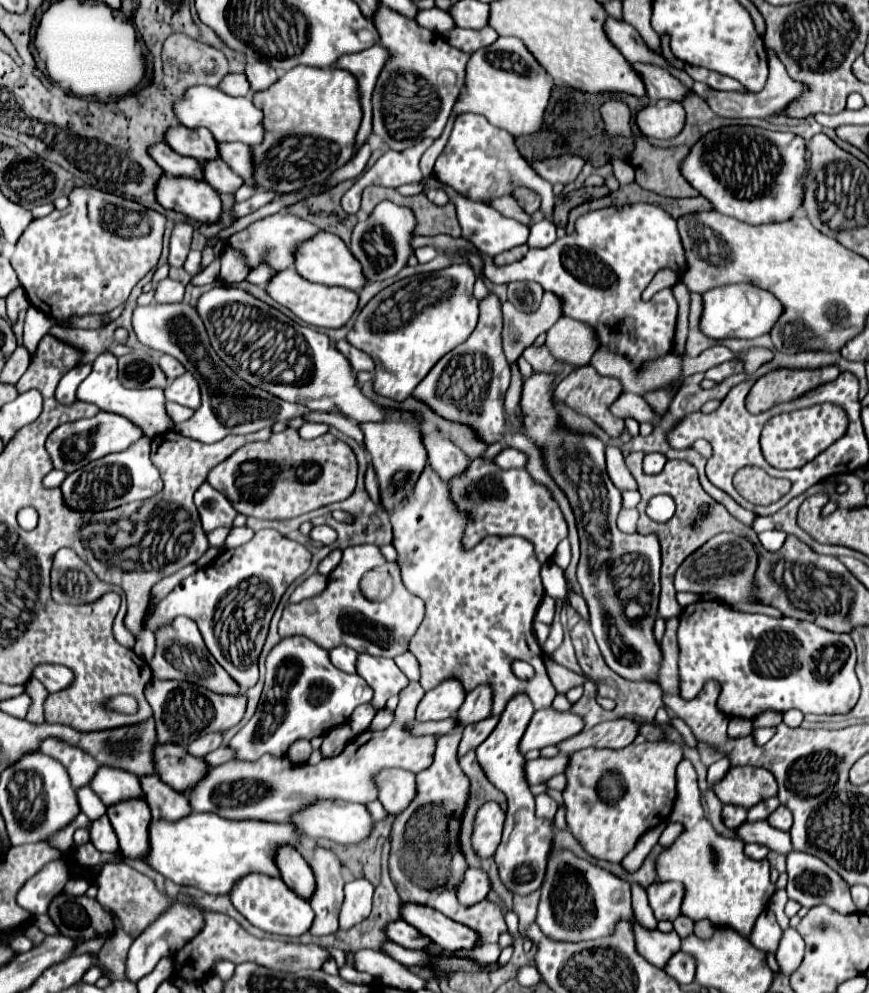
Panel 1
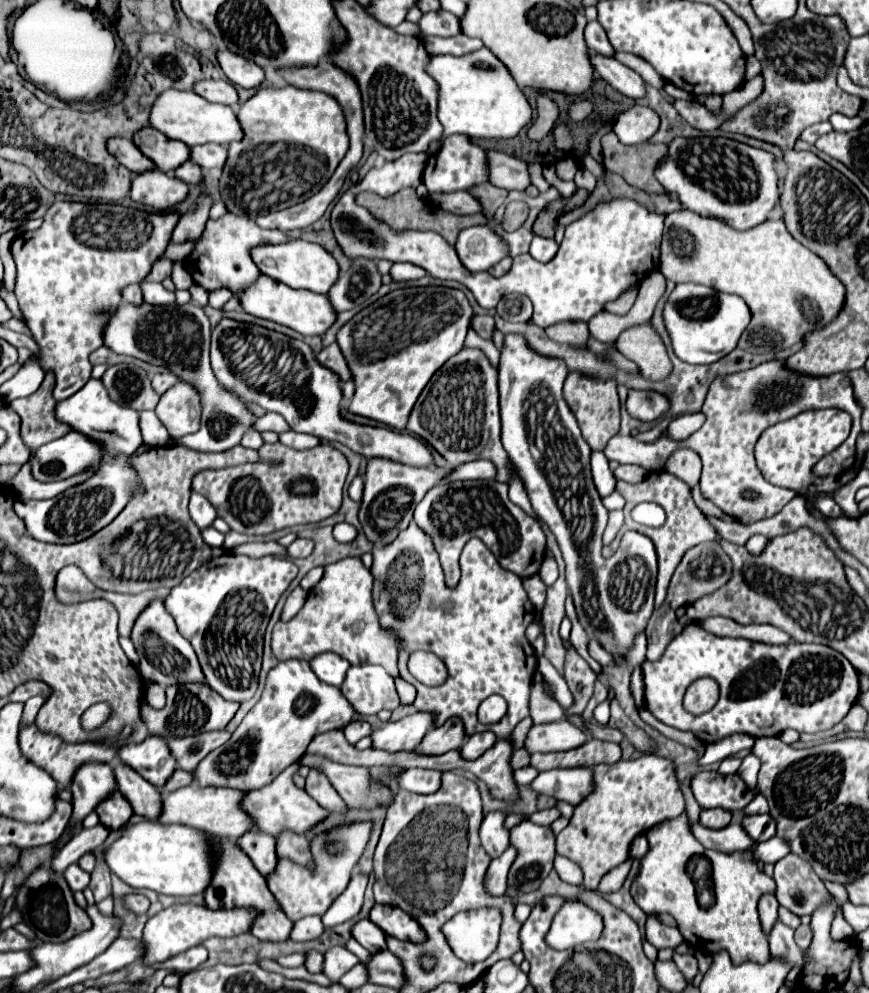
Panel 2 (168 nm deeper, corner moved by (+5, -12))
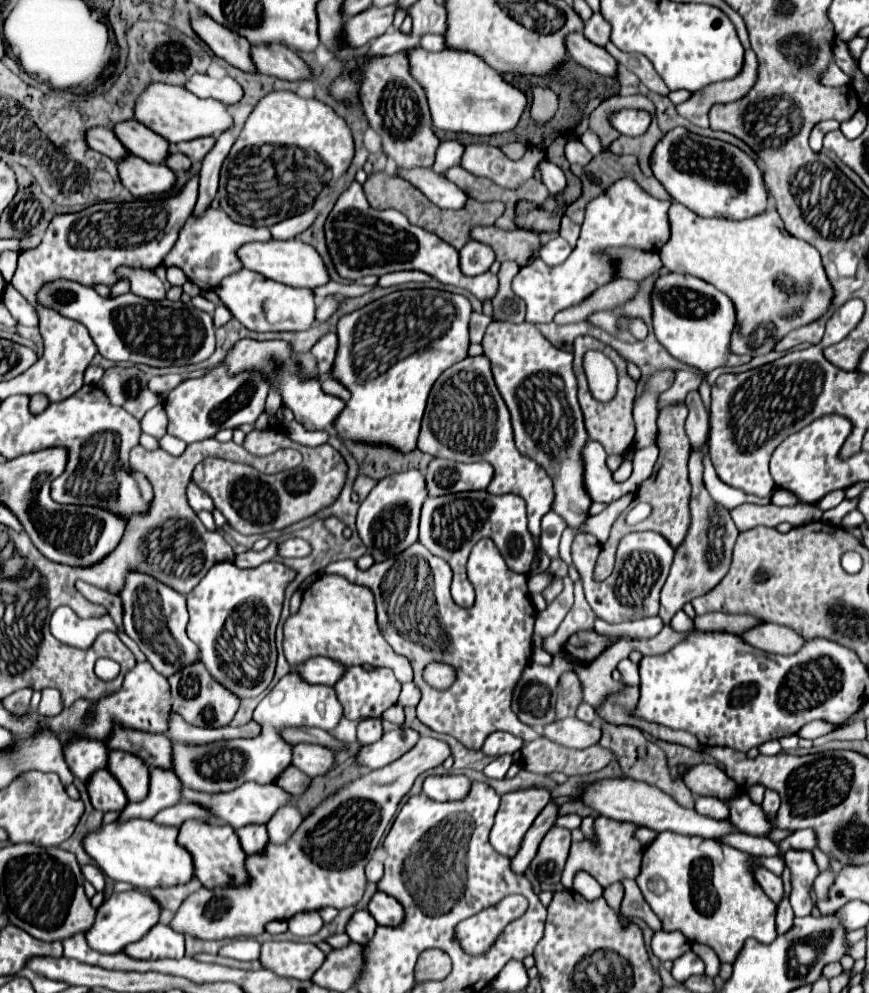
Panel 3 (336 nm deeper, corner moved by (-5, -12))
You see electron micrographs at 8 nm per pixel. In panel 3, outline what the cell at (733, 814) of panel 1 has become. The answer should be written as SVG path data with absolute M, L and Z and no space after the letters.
M698 798L696 810L702 812L704 816L714 816L716 820L728 820L730 818L728 804L718 800L718 798Z

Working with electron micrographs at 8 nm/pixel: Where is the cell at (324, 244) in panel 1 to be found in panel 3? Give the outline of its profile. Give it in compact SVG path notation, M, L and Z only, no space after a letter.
M298 238L292 240L270 240L270 242L250 242L244 244L238 250L238 256L242 256L242 264L248 270L260 272L264 276L268 276L270 280L294 286L294 288L318 288L330 282L330 274L328 268L322 260L322 256L318 254L318 250Z

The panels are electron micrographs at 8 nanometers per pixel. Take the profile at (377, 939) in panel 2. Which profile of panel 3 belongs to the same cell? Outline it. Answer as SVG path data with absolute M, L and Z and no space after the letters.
M358 910L348 926L346 926L346 934L358 942L358 944L368 944L372 938L374 938L374 932L376 932L376 920L368 914L368 910Z

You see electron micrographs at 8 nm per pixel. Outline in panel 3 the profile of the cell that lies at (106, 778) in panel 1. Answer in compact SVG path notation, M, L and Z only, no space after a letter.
M74 740L66 748L66 764L70 772L84 784L94 776L94 772L108 768L108 746L98 740Z

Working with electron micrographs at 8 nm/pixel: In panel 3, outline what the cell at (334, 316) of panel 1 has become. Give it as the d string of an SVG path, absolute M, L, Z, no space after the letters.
M242 268L234 276L228 276L218 286L218 296L222 304L226 304L236 320L240 320L246 328L256 332L268 330L310 330L316 322L316 304L314 292L308 288L292 288L286 284L278 284L258 272Z

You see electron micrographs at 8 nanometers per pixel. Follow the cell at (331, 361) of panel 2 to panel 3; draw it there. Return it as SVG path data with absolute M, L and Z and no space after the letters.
M326 334L320 342L316 342L316 346L312 348L312 354L318 360L318 374L332 376L336 352L338 352L338 336L336 334Z

